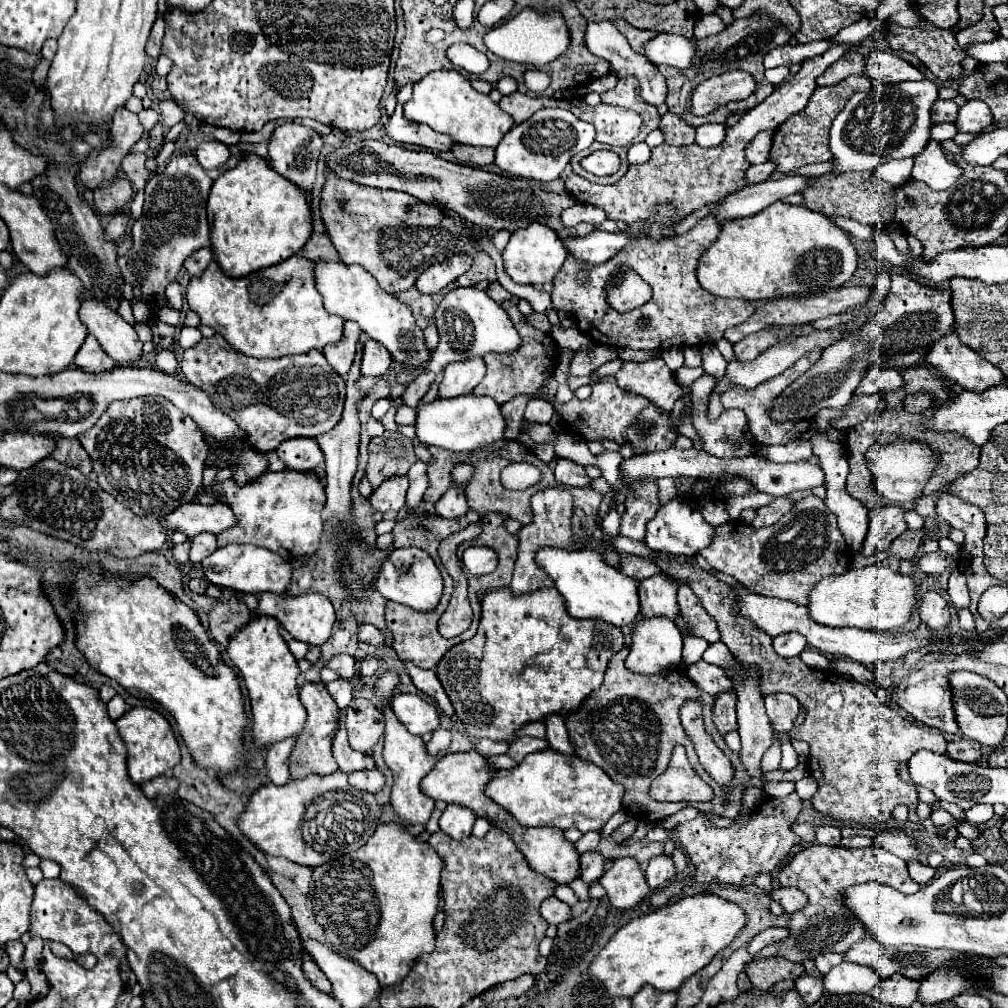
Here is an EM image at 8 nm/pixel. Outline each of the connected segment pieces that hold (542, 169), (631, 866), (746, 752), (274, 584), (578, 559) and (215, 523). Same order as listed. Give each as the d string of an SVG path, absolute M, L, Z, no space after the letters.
M543 108L535 112L529 120L521 122L519 126L513 126L505 134L505 138L497 146L495 164L503 172L509 172L511 176L551 182L559 178L569 160L577 152L589 148L593 140L595 140L593 124L579 120L571 110L565 108Z
M635 858L613 860L611 868L601 876L599 884L607 890L611 904L619 910L633 908L651 894L645 882L645 874Z
M745 666L745 684L735 686L737 692L737 724L741 736L741 762L751 776L761 776L761 756L773 742L773 728L763 706L761 690L757 690L757 670Z
M229 544L225 548L217 548L209 558L201 562L203 576L209 584L219 588L229 588L243 594L261 594L261 592L275 592L281 594L291 582L291 562L285 562L281 556L259 548L259 546L237 546Z
M541 548L535 554L537 566L553 580L555 588L565 600L567 612L573 618L601 618L613 626L625 628L635 622L639 614L637 582L619 570L607 566L597 548L593 550L561 550L561 548Z
M189 502L185 506L179 506L165 520L165 526L169 530L179 530L189 538L203 532L221 534L223 530L233 528L235 524L237 524L237 516L233 514L231 506L223 502L215 502L211 506Z

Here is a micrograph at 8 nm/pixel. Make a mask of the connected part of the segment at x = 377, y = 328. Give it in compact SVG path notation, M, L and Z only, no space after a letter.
M315 260L313 274L315 274L317 292L323 296L325 308L329 312L341 316L343 320L355 320L361 326L361 330L369 338L383 344L393 356L393 360L397 360L403 368L407 366L419 368L427 364L429 350L425 348L425 342L423 342L423 330L417 328L409 306L399 298L381 290L375 278L369 272L365 272L363 266L357 266L357 264L349 266L341 260L337 262Z

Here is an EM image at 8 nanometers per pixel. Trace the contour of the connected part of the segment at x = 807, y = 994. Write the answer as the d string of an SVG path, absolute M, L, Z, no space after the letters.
M801 974L801 978L797 978L795 982L795 990L803 996L807 1004L815 1004L823 994L823 978L813 974Z

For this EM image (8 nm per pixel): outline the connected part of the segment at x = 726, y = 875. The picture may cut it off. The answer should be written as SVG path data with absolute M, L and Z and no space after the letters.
M793 792L785 798L769 798L769 802L751 814L751 822L745 826L731 824L729 828L717 828L705 814L699 814L695 820L677 826L673 838L695 864L693 878L697 882L749 886L757 874L773 872L789 856L791 848L801 842L801 838L791 832L791 822L797 820L799 810L801 798Z

